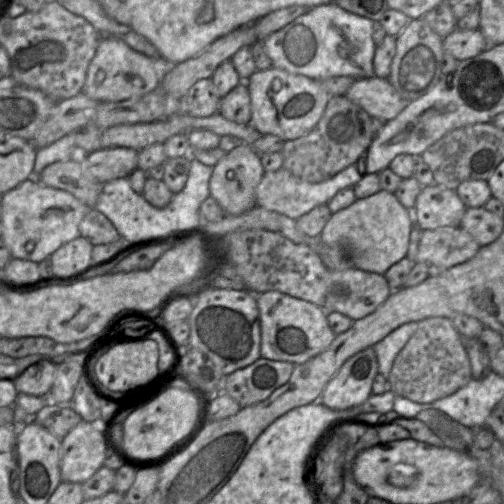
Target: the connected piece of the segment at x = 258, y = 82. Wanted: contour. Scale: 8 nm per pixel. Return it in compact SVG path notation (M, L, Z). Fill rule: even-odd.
M273 66L255 70L244 82L251 101L251 119L248 124L261 135L273 134L284 141L307 134L322 117L330 98L320 81Z

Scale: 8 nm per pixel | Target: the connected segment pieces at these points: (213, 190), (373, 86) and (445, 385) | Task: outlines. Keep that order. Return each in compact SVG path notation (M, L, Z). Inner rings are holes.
M241 143L213 167L209 183L210 196L216 200L226 215L241 215L256 206L256 188L264 173L260 155L251 145Z
M376 76L355 79L345 96L363 108L370 117L382 120L395 118L406 106L388 78Z
M445 317L427 318L418 323L418 328L404 348L396 356L388 380L395 396L401 396L419 404L428 404L448 397L464 387L472 379L471 364L462 343L462 336Z

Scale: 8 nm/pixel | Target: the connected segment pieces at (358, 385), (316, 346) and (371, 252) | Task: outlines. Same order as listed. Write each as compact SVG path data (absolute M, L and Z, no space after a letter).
M373 347L349 358L325 386L319 402L336 411L362 405L372 395L372 384L379 373Z
M279 291L261 293L256 295L256 300L260 313L262 358L300 365L325 351L336 337L329 327L327 312L313 303Z
M380 190L332 214L319 241L343 248L355 268L384 275L392 265L406 257L413 227L413 213L397 200L394 193Z

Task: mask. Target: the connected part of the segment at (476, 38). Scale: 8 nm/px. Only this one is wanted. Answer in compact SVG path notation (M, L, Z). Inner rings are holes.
M455 28L443 38L444 52L458 61L473 58L486 50L487 42L480 29L461 30Z

